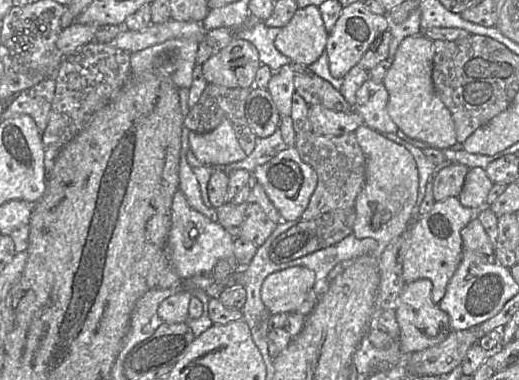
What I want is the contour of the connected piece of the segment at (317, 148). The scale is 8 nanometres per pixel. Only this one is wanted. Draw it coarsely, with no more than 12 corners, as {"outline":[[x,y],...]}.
{"outline":[[298,133],[318,175],[301,220],[354,208],[366,181],[355,133]]}

